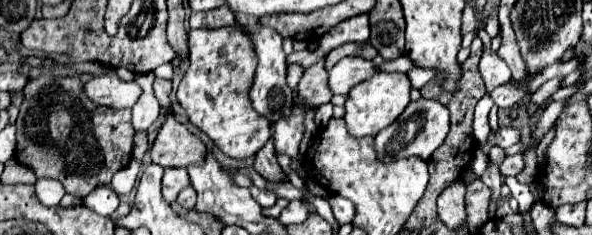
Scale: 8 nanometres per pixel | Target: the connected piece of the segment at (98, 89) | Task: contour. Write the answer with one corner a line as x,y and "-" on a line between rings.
114,69
108,71
108,75
100,75
100,77
92,77
86,85
84,85
84,95
88,95
88,99
92,99
96,105
106,105
106,107
132,107
136,103
136,99
140,97
142,89
130,81
120,81
114,73

